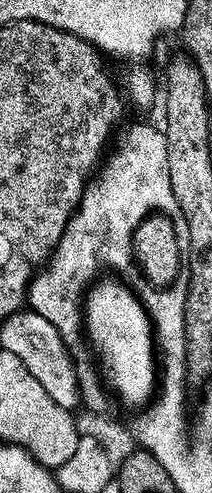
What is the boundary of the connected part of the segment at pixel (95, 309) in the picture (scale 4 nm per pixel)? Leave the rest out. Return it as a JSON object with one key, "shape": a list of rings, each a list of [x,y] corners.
{"shape":[[[103,281],[94,284],[86,292],[83,302],[83,332],[92,352],[103,362],[103,369],[107,374],[107,381],[112,392],[114,394],[117,392],[129,405],[142,404],[141,406],[144,406],[154,396],[155,382],[159,377],[158,366],[157,369],[153,366],[153,349],[155,353],[154,326],[150,320],[148,308],[143,303],[141,306],[140,299],[127,286],[120,285],[117,281]]]}

